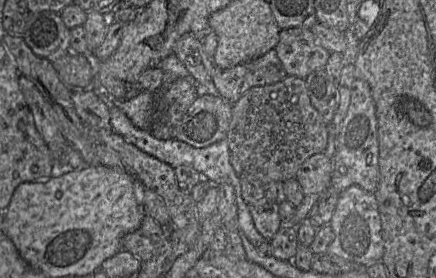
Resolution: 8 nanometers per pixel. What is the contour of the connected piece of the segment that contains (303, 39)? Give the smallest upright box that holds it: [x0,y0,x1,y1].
[275,28,330,79]

